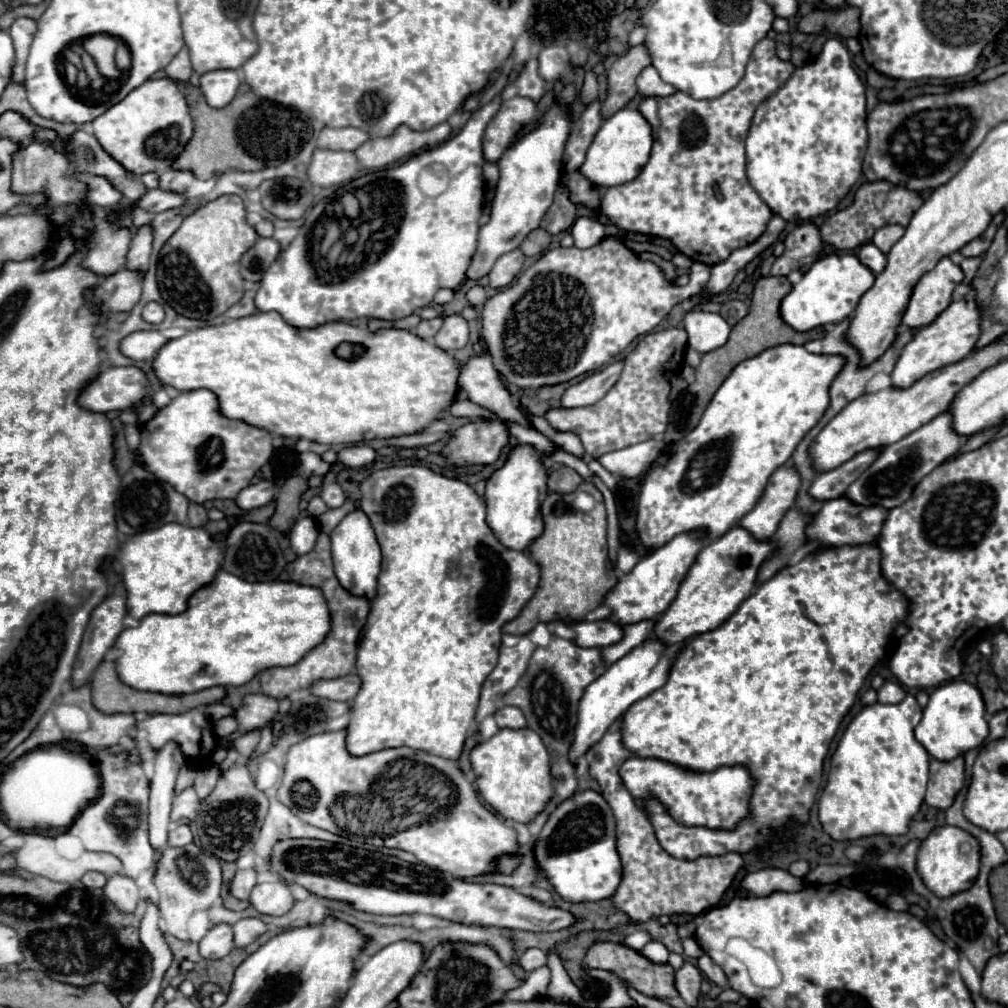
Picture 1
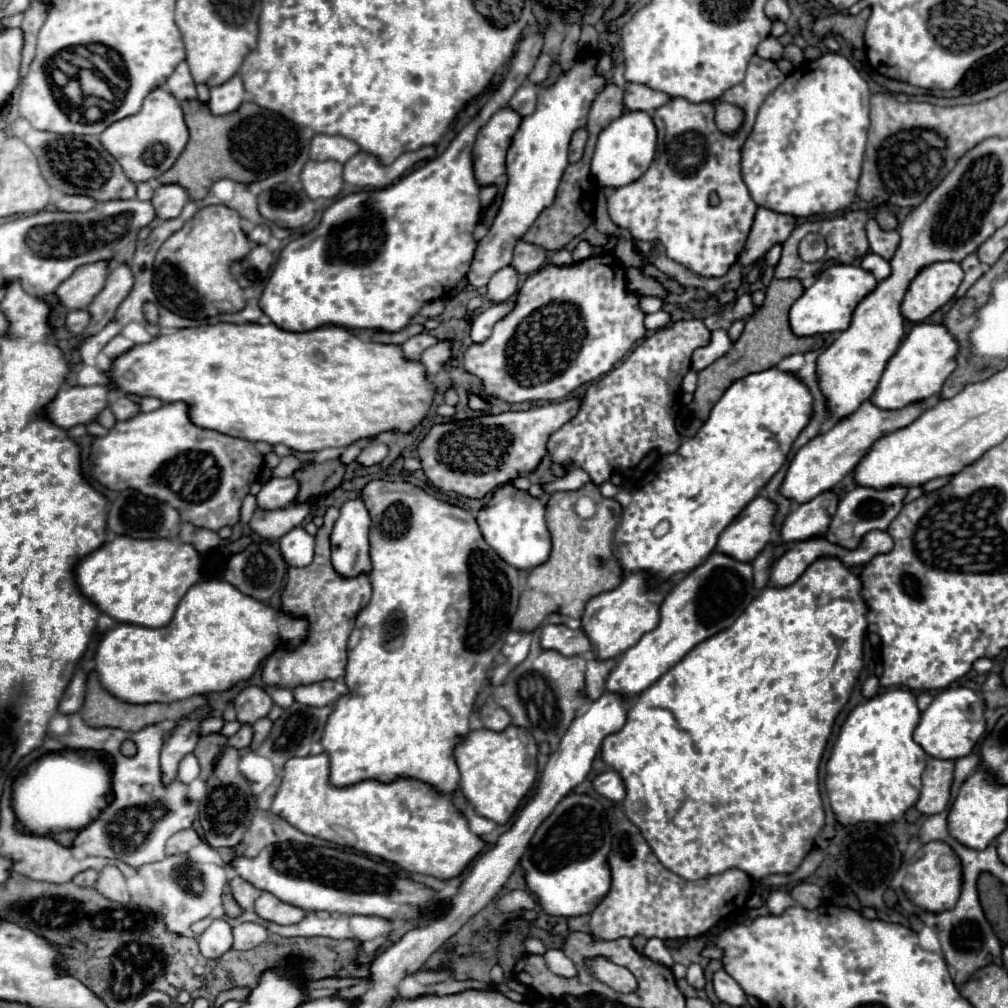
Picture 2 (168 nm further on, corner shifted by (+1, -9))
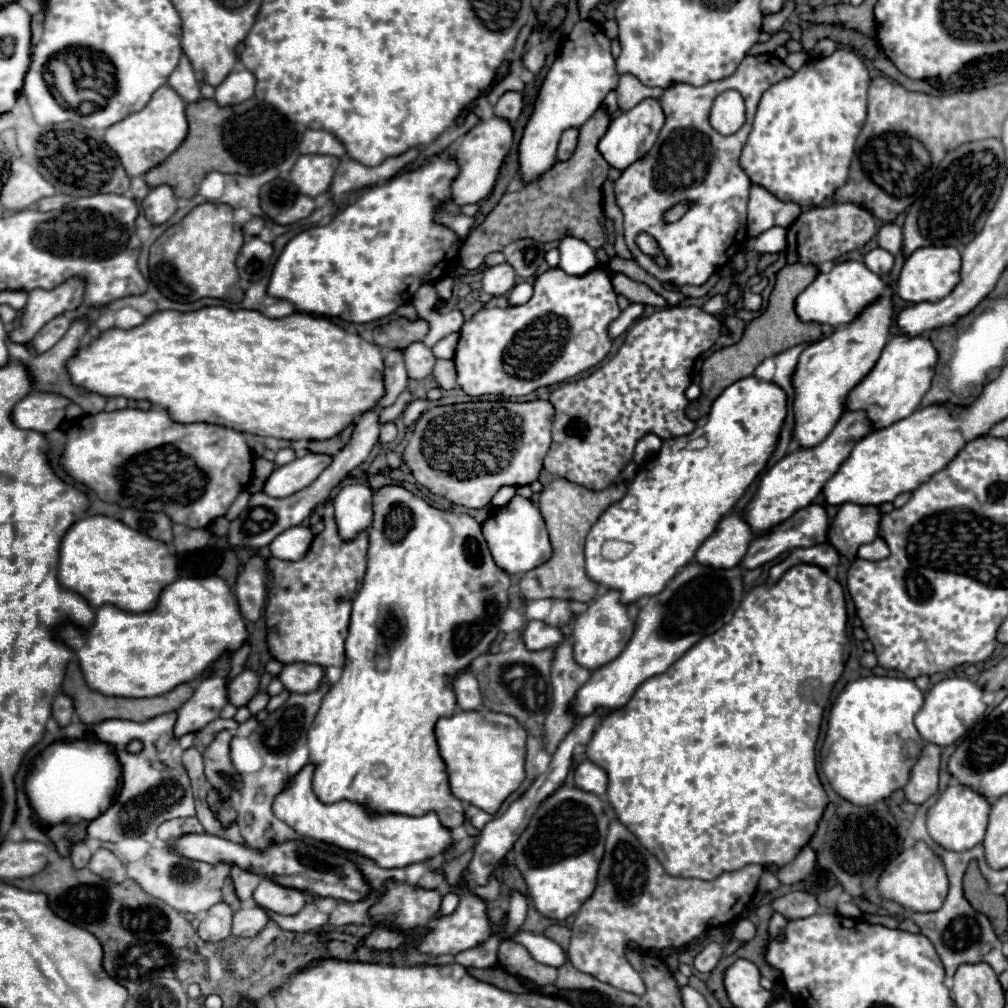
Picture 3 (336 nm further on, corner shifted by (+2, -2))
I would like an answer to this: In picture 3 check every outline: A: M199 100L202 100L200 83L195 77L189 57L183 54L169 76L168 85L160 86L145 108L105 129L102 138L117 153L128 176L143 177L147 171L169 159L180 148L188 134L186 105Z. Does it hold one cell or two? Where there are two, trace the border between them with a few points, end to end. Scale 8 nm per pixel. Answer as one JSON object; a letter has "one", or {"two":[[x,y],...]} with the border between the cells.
{"A":{"two":[[168,84],[177,94],[186,104]]}}

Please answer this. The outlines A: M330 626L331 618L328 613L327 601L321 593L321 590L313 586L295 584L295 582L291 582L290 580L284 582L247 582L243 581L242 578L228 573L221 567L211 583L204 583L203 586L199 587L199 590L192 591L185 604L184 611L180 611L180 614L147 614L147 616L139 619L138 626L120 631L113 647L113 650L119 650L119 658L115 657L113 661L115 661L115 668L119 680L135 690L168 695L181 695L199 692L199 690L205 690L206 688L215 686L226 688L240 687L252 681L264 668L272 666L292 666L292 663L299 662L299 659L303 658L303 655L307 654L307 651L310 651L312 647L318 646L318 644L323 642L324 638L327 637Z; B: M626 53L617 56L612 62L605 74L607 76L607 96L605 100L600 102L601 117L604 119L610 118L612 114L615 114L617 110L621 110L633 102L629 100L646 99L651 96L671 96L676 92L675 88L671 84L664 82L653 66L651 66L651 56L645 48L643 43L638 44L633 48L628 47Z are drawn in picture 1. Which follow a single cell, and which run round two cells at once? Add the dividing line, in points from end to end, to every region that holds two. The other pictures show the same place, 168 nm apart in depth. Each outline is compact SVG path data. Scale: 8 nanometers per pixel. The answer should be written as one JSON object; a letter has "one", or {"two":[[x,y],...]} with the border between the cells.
{"A":"one","B":{"two":[[650,65],[635,78],[635,88],[638,97]]}}

